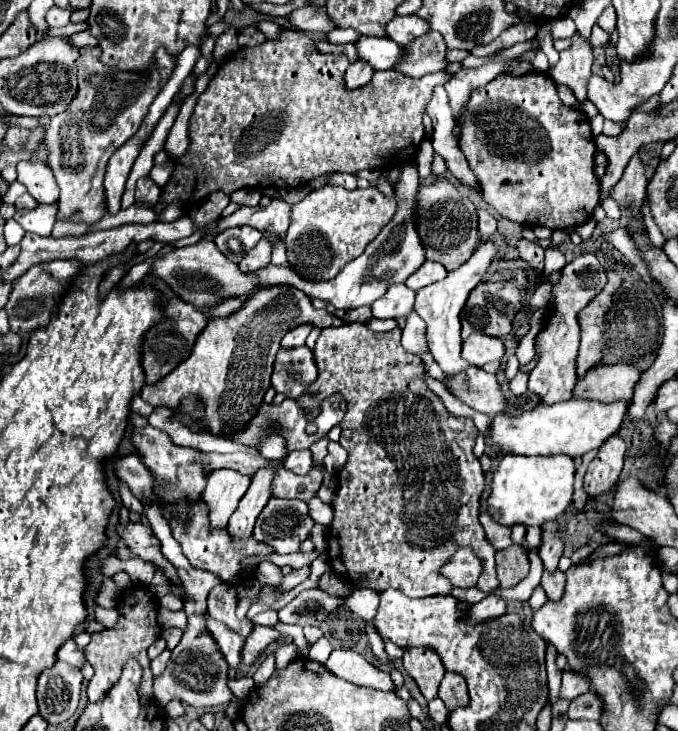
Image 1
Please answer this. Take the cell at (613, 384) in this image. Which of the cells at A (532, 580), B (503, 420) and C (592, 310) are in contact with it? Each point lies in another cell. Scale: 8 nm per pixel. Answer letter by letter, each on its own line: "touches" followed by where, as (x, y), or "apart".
A: apart
B: touches (600, 400)
C: touches (587, 371)

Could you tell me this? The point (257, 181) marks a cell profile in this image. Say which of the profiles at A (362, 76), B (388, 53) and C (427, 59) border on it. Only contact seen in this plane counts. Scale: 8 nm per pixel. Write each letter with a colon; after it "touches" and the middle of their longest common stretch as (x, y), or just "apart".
A: touches (358, 86)
B: touches (385, 69)
C: touches (420, 76)

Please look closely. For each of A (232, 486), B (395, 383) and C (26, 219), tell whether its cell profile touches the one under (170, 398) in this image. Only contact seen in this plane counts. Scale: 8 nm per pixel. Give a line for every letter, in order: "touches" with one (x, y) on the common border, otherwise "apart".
A: apart
B: touches (333, 326)
C: apart

